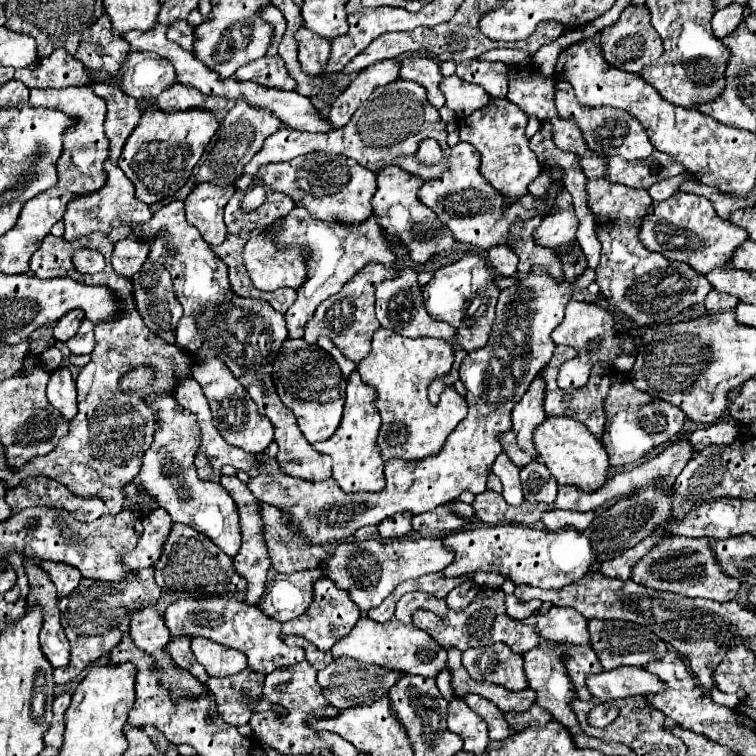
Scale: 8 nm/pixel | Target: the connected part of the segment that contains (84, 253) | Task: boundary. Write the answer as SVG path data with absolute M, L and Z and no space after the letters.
M80 249L72 257L74 267L80 273L100 273L104 269L104 257L96 249Z

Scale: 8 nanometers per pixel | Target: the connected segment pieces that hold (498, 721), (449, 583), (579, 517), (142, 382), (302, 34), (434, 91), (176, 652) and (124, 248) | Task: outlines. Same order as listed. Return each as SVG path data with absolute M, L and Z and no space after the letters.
M468 693L464 697L464 701L466 701L466 705L472 711L476 711L488 723L488 735L490 735L490 739L500 739L502 741L502 739L506 739L510 735L510 729L506 729L504 713L496 705L492 705L488 699L484 699L480 695Z
M430 573L430 575L422 575L418 577L418 591L428 591L432 593L434 597L446 597L458 583L462 583L464 577L456 577L456 579L448 579L448 577L442 577L440 573Z
M552 509L546 511L542 515L542 525L548 531L560 531L562 527L574 527L574 529L586 529L590 525L590 521L594 519L594 513L580 513L580 511L560 511L560 509Z
M136 367L128 375L122 377L120 389L122 391L140 391L144 387L150 387L154 379L154 369L150 367Z
M300 27L296 31L296 43L298 43L298 61L302 63L302 69L310 75L322 75L322 69L330 57L330 41L318 37L306 27Z
M414 55L414 57L404 59L402 69L400 69L400 77L406 81L414 81L414 83L424 85L428 91L428 101L436 109L440 109L444 105L444 95L438 87L442 81L442 71L430 57Z
M178 637L178 639L172 639L168 645L166 645L166 653L172 657L174 665L192 673L200 683L206 683L208 681L208 673L206 669L202 669L202 665L194 659L192 651L190 651L190 639L188 637Z
M134 237L122 239L116 243L116 249L112 253L112 267L116 269L116 273L130 279L134 273L140 271L148 253L150 253L150 247L144 243L138 243Z

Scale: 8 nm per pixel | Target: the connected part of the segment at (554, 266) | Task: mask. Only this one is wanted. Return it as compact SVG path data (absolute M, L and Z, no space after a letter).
M542 213L534 215L532 219L518 219L510 225L510 233L508 233L508 247L518 255L518 271L526 273L530 271L534 265L540 265L547 269L547 271L556 280L563 279L562 266L558 256L535 243L532 237L532 229L536 229L542 221Z

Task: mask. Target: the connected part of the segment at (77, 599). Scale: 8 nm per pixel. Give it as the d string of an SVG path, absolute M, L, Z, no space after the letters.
M152 567L132 571L122 585L110 585L108 581L94 581L94 579L82 579L78 589L70 597L64 597L58 601L58 607L62 611L62 625L68 635L68 641L72 643L72 661L66 667L54 669L54 683L64 685L76 679L90 663L98 661L102 655L106 655L122 635L130 629L130 613L134 609L140 609L142 605L154 605L160 597L160 587L154 581L154 569Z

